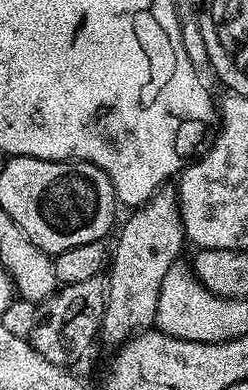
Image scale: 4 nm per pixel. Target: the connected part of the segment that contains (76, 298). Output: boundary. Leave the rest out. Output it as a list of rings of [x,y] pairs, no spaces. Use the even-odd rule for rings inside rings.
[[[105,278],[76,281],[76,285],[59,286],[53,296],[54,307],[45,308],[46,316],[34,327],[34,332],[28,335],[33,345],[48,361],[57,367],[74,365],[78,358],[99,338],[102,329],[102,318],[106,308],[106,281]]]

